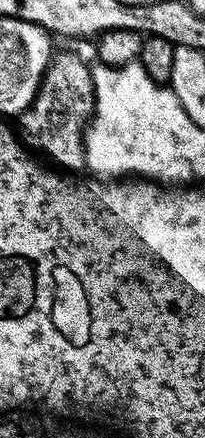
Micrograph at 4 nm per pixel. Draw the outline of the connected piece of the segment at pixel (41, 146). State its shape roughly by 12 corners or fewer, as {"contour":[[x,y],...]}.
{"contour":[[57,51],[18,117],[25,148],[85,167],[89,61]]}

